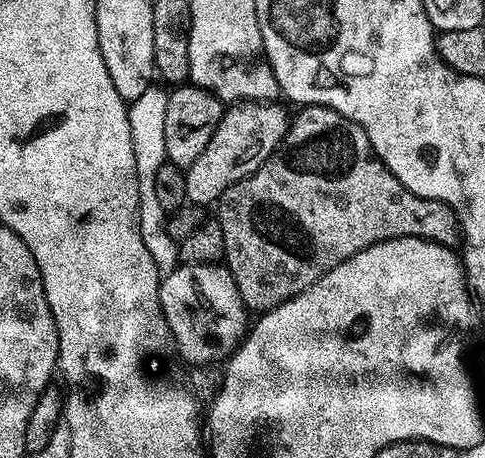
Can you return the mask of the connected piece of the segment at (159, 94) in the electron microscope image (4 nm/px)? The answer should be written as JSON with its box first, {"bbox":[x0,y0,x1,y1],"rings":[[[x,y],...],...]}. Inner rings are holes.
{"bbox":[128,83,179,275],"rings":[[[154,83],[147,87],[147,91],[143,91],[143,95],[139,95],[139,99],[128,102],[131,143],[137,164],[137,198],[141,204],[137,208],[137,225],[141,229],[143,243],[147,243],[147,251],[151,259],[155,259],[155,267],[161,275],[169,273],[179,264],[178,242],[173,241],[171,235],[167,235],[165,230],[167,211],[159,207],[159,199],[155,195],[155,171],[159,171],[159,167],[167,159],[167,147],[163,135],[165,134],[169,94],[168,88]]]}

